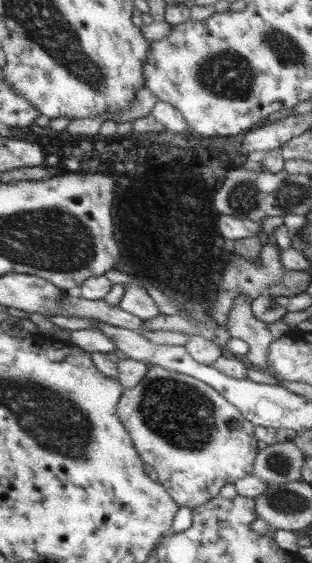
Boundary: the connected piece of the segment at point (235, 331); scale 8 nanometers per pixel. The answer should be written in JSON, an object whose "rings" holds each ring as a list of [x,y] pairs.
{"rings":[[[245,294],[233,298],[233,306],[227,314],[227,323],[222,326],[231,338],[249,344],[249,351],[243,358],[248,366],[271,374],[267,369],[269,347],[286,339],[290,324],[281,321],[272,324],[259,321],[251,311],[251,302],[251,298]]]}

